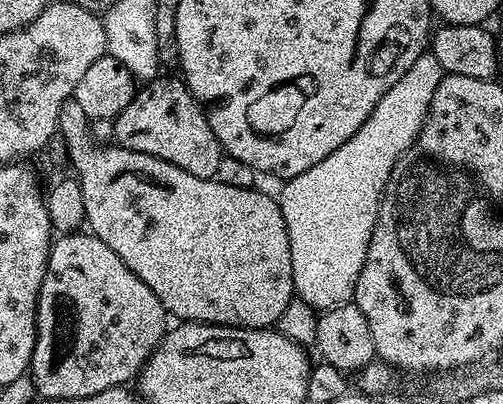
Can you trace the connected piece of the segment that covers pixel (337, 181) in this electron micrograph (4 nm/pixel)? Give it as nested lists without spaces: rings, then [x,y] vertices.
[[[425,52],[410,64],[410,68],[378,100],[374,112],[366,116],[366,124],[342,144],[342,148],[334,148],[326,160],[318,160],[314,168],[306,168],[298,176],[287,179],[278,193],[280,211],[286,220],[286,232],[290,240],[290,264],[294,272],[294,294],[297,299],[305,301],[317,312],[323,312],[353,301],[358,276],[366,264],[366,252],[370,248],[370,236],[374,232],[374,224],[378,216],[380,201],[384,199],[384,189],[390,180],[390,172],[394,164],[416,142],[420,129],[430,108],[430,100],[434,100],[434,92],[445,76],[444,69],[431,52]]]

